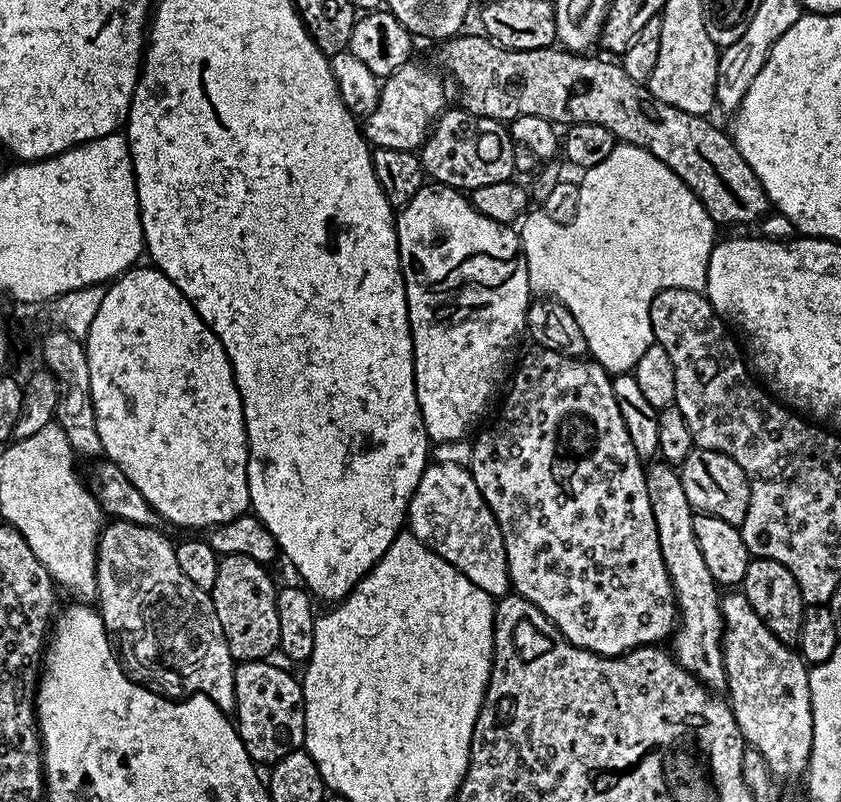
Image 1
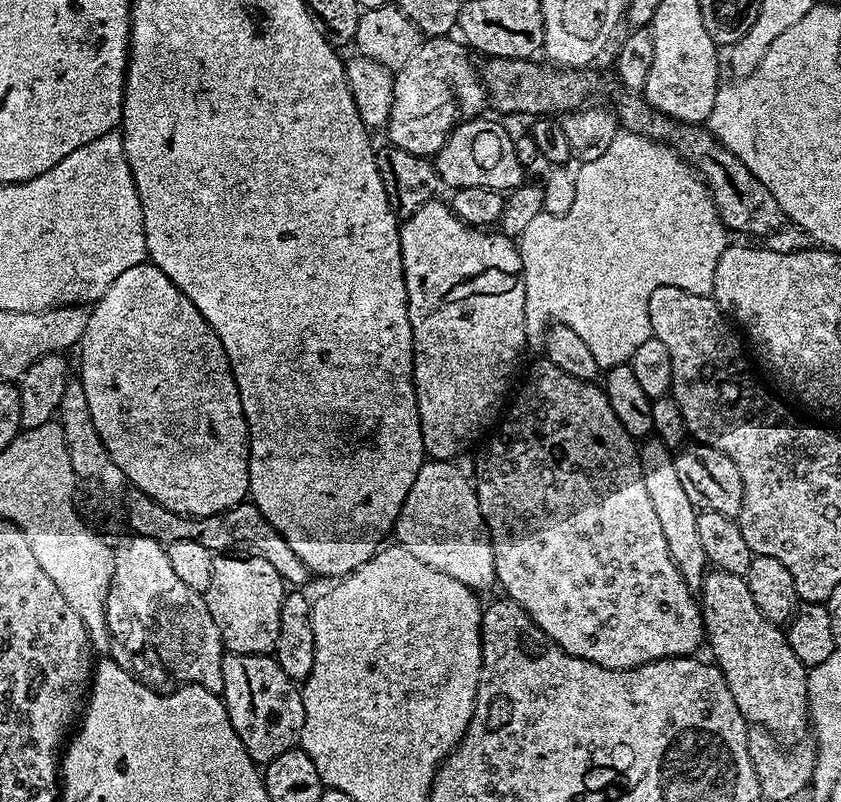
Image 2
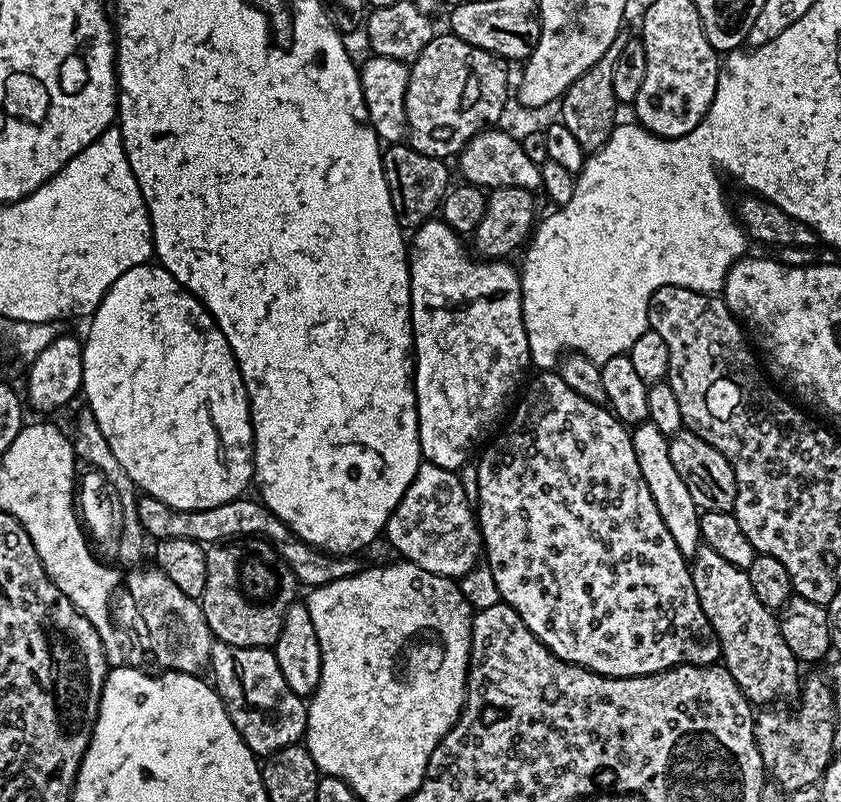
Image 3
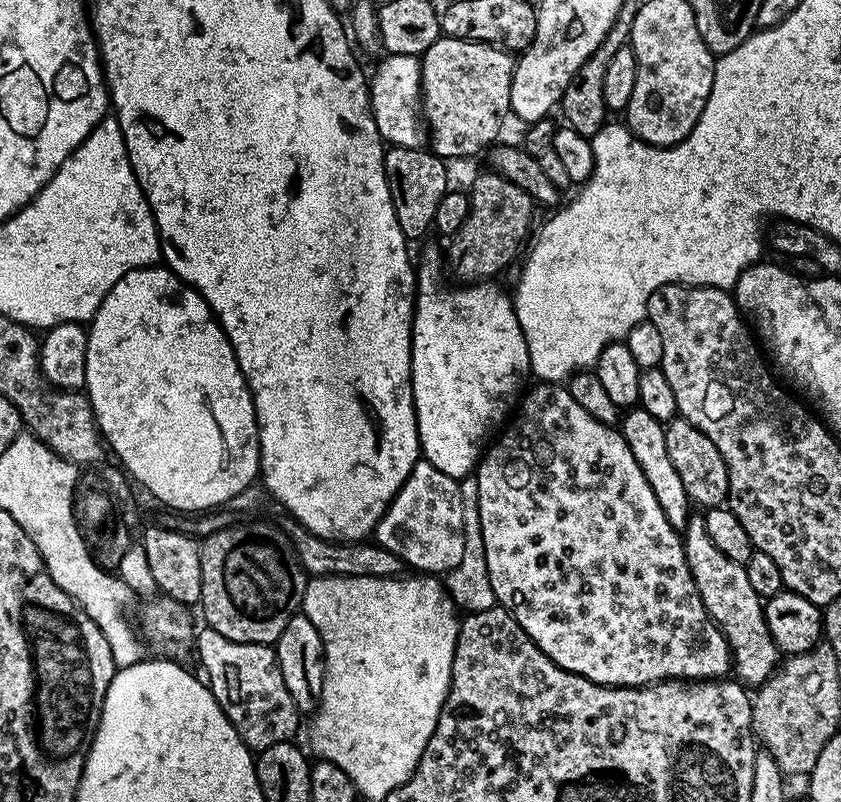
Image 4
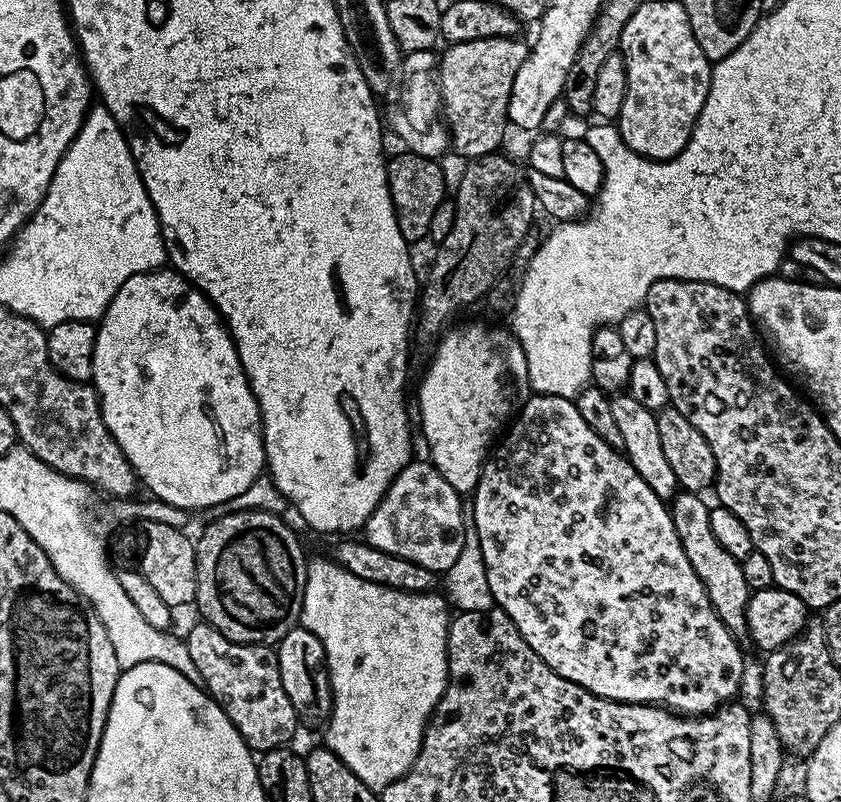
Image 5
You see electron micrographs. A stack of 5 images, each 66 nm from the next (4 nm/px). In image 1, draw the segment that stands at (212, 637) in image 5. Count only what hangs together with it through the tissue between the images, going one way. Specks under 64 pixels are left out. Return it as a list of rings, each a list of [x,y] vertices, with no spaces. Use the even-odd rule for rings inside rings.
[[[267,659],[245,660],[236,664],[234,674],[236,732],[242,738],[242,746],[246,746],[246,754],[250,754],[253,764],[257,766],[276,764],[286,758],[286,754],[299,752],[304,747],[304,690],[301,681],[297,677],[295,680],[286,669],[268,663],[272,662]]]

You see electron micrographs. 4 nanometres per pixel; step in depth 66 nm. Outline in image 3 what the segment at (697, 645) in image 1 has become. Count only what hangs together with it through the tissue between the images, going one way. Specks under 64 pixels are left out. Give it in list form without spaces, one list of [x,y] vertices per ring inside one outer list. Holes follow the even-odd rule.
[[[647,422],[635,425],[631,429],[634,454],[638,458],[638,470],[642,470],[642,478],[654,498],[654,506],[658,506],[658,514],[662,514],[662,522],[666,522],[666,530],[670,530],[670,538],[674,538],[674,546],[685,556],[691,558],[700,549],[700,514],[694,498],[690,498],[690,490],[686,490],[686,482],[674,470],[674,462],[670,462],[669,437],[658,430],[658,426]]]

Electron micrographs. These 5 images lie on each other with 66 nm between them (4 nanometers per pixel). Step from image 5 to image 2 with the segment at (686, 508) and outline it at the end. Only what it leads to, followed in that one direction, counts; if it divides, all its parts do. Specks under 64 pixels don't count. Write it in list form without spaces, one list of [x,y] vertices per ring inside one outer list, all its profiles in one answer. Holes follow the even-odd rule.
[[[712,570],[705,575],[700,591],[706,644],[712,647],[711,659],[726,678],[726,686],[734,694],[734,702],[738,702],[744,719],[749,725],[765,728],[782,742],[801,741],[804,731],[810,728],[809,669],[790,650],[787,635],[758,610],[758,602],[754,602],[745,577]]]

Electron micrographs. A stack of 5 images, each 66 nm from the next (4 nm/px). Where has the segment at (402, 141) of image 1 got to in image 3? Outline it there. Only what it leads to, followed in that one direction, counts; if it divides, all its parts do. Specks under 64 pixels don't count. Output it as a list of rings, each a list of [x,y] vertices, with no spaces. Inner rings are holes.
[[[436,34],[410,64],[406,90],[406,142],[420,154],[430,157],[448,160],[450,156],[459,155],[470,138],[497,125],[502,110],[509,103],[508,72],[503,67],[507,68],[497,57],[478,46],[470,46],[470,42],[462,42],[462,38]]]

